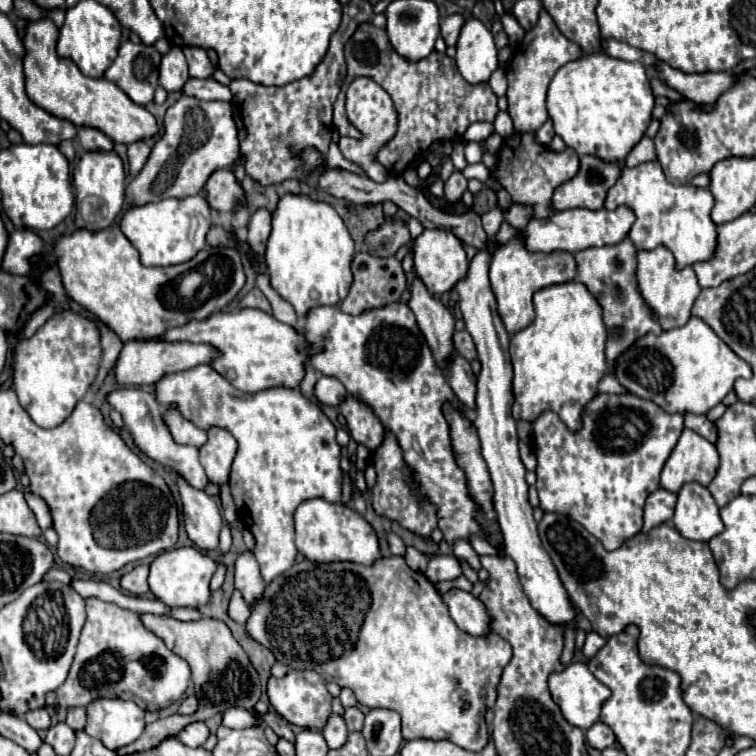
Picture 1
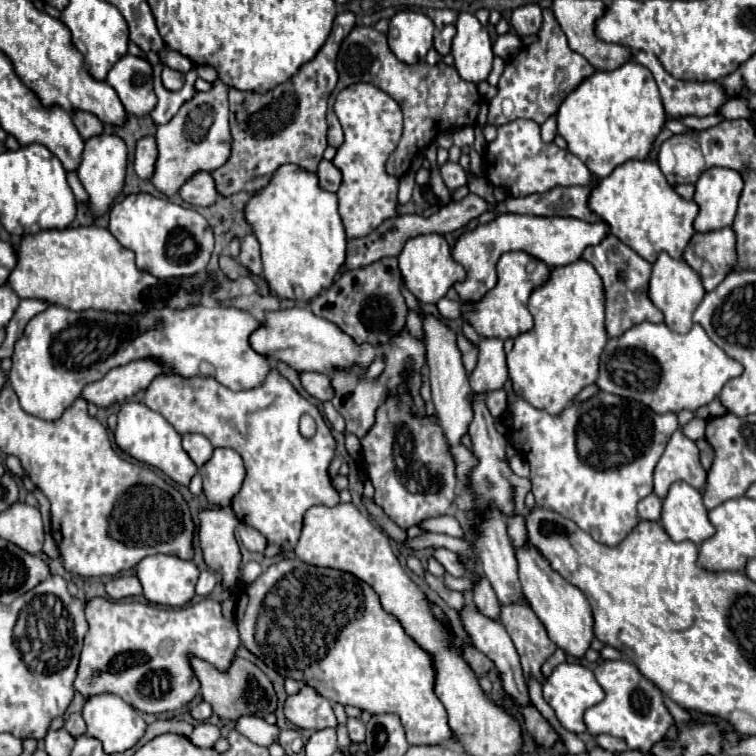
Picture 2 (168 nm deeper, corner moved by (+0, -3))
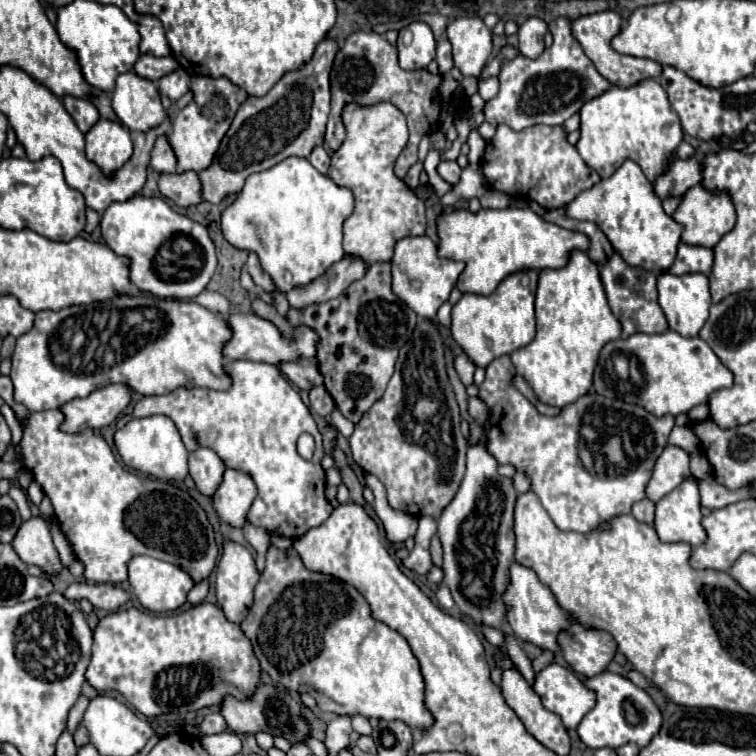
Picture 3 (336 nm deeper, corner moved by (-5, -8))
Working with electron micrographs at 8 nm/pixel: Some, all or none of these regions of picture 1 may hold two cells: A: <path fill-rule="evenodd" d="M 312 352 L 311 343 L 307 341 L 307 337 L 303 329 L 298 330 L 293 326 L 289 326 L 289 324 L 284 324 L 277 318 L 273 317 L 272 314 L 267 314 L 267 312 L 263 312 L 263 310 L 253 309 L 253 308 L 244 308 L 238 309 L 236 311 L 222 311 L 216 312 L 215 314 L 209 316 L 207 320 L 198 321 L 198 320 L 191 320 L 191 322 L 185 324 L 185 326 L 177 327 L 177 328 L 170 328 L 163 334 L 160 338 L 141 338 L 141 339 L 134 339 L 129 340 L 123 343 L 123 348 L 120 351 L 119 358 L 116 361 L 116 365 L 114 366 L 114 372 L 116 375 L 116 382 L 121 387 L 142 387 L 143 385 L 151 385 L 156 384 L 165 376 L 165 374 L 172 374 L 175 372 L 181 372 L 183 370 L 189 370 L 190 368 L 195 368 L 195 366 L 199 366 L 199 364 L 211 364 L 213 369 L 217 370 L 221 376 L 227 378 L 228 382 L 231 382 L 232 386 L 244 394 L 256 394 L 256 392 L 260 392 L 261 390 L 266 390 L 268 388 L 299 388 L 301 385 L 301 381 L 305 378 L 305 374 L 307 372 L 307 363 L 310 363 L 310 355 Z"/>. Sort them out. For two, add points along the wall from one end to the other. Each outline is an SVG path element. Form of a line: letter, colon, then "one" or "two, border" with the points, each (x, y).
A: two, border (159, 338), (171, 341), (205, 342), (213, 345), (219, 353), (212, 360), (211, 364)

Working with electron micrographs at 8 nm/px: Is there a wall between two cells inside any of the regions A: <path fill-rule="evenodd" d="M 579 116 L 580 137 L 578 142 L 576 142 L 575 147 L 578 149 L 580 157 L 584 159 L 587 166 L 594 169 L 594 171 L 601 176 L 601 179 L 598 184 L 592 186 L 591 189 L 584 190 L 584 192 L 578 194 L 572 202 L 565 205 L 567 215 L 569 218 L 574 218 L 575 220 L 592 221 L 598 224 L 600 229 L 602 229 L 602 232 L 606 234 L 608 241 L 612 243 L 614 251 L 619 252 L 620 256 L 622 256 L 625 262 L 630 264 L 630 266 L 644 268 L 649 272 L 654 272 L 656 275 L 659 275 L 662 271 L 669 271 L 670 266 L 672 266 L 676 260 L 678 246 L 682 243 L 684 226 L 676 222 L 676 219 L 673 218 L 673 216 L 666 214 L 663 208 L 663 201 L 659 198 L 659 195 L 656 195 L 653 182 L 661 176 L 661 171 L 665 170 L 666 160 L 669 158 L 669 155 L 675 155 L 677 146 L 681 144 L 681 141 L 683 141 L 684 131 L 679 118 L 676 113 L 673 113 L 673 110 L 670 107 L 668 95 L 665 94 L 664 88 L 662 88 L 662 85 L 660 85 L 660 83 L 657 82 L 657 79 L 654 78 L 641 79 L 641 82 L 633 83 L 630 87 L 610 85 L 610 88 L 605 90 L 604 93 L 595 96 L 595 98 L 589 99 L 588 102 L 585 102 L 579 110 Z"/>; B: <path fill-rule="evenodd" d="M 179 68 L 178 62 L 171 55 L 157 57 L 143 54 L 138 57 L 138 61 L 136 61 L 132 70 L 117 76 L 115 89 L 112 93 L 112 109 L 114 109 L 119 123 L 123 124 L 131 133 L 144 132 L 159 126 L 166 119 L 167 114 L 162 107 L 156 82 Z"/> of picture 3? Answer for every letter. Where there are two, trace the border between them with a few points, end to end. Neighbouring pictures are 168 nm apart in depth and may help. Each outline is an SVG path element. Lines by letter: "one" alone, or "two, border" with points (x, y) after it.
A: two, border (601, 179), (608, 177), (626, 159), (631, 159), (652, 182)
B: two, border (133, 68), (138, 74), (155, 82)

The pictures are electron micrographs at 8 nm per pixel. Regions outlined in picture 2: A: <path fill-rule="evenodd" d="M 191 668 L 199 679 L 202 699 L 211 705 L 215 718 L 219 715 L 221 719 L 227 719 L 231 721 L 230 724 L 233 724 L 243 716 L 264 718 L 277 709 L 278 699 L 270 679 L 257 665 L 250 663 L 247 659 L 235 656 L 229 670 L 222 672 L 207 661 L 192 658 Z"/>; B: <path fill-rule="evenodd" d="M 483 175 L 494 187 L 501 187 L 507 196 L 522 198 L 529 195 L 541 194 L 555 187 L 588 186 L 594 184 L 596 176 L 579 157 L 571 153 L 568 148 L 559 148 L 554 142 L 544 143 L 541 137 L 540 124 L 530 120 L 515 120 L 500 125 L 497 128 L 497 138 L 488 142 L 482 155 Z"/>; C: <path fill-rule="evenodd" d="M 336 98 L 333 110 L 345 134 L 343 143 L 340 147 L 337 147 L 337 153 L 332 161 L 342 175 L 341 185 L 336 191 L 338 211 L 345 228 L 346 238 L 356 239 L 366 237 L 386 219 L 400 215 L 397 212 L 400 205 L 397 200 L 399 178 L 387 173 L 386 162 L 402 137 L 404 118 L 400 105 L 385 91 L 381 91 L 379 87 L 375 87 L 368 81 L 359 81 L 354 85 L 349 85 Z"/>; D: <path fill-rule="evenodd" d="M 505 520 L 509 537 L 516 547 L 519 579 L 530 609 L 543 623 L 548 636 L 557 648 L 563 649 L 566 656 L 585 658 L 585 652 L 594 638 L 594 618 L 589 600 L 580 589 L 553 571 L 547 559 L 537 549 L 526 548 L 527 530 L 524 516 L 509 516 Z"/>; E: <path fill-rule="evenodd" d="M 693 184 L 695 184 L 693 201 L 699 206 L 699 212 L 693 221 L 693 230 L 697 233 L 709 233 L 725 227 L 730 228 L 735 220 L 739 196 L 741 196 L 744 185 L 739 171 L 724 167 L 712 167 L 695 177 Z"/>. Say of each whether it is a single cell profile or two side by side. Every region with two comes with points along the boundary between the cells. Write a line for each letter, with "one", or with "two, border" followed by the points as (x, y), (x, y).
A: one
B: one
C: one
D: one
E: one

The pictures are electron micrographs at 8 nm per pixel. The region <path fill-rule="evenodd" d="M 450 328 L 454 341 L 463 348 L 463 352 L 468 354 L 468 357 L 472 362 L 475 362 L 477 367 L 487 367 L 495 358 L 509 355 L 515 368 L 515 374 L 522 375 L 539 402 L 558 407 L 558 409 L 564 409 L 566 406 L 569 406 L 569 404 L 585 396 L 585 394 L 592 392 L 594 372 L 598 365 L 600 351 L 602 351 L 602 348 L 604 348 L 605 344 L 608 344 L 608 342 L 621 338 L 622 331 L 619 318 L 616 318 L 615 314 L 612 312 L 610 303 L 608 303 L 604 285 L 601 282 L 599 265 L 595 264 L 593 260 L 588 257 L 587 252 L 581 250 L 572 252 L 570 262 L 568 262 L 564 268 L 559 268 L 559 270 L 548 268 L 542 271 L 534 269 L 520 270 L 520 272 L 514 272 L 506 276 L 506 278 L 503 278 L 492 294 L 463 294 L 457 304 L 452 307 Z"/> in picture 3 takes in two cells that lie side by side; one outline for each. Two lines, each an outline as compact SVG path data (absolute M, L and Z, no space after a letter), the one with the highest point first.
M581 250L572 252L570 262L564 268L559 270L546 268L539 271L534 307L537 324L534 339L509 356L515 368L515 374L522 375L540 403L564 409L585 394L592 392L600 351L608 342L621 338L622 326L608 303L604 285L601 282L599 265L588 257L587 252Z
M520 270L503 278L492 294L463 294L451 312L451 335L477 367L512 354L527 346L536 335L534 297L539 279L537 270Z

